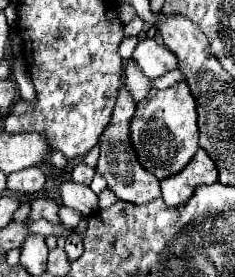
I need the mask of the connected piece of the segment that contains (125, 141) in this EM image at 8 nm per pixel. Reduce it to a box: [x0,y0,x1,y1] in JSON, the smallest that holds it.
[96,83,160,205]

